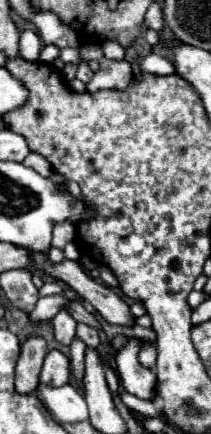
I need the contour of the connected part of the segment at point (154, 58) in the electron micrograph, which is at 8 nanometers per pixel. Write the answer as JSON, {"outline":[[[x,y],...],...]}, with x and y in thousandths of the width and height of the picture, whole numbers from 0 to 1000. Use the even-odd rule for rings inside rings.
{"outline":[[[744,122],[697,127],[697,145],[706,145],[706,168],[725,168],[725,173],[810,173],[810,168],[829,168],[820,145],[791,141],[791,136],[773,136]]]}

